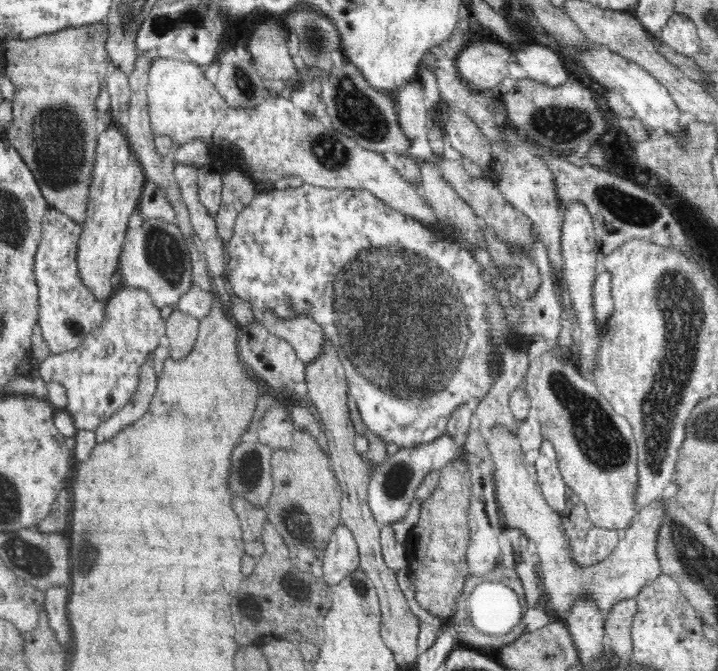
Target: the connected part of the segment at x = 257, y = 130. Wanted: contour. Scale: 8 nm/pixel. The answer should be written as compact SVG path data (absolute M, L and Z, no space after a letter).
M162 54L158 59L156 59L153 63L150 64L149 68L149 81L147 84L147 96L148 96L148 104L150 104L150 108L148 108L148 118L150 119L150 127L152 127L153 134L167 134L171 137L172 142L177 142L182 146L187 142L190 142L192 139L200 138L204 143L206 143L206 147L208 147L208 153L210 153L210 157L214 160L214 165L216 160L221 160L224 155L228 155L228 160L226 162L221 162L223 166L228 166L228 164L232 165L232 170L241 171L246 178L251 179L252 181L257 181L261 184L263 183L275 183L276 180L284 177L284 176L300 176L303 182L306 184L310 184L312 187L322 187L322 189L336 189L338 191L346 191L347 189L356 188L356 190L364 190L370 192L374 197L381 199L387 206L390 206L393 210L401 212L402 215L406 215L411 217L416 221L420 221L420 223L426 225L426 227L430 227L430 229L434 228L434 231L437 228L440 228L440 231L443 229L443 223L440 219L438 219L437 214L432 211L429 204L425 200L424 196L420 196L414 188L414 184L411 184L409 181L406 181L399 173L396 171L394 166L391 166L386 162L385 154L379 153L372 150L366 150L362 148L358 143L354 140L354 138L350 138L338 130L333 129L329 130L321 123L317 117L306 116L300 108L296 108L288 98L284 98L276 95L276 98L266 98L264 100L264 104L262 106L258 106L256 110L250 110L250 108L246 108L246 110L234 110L234 108L228 108L226 106L226 102L224 102L224 98L216 92L216 88L214 88L214 84L208 81L206 76L201 71L201 68L194 64L193 62L183 60L182 58L177 58L177 56L169 56Z

